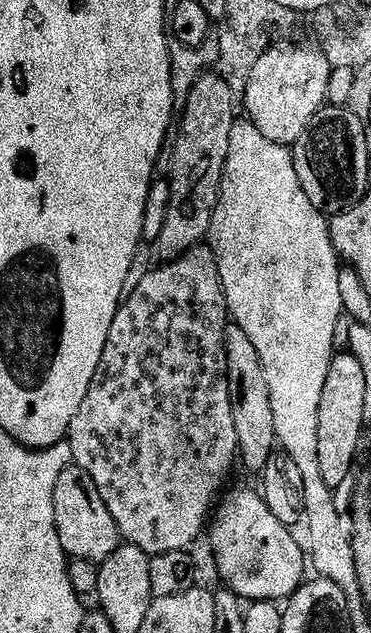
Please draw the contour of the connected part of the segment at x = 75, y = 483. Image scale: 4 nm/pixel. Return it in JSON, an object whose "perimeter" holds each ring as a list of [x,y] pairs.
{"perimeter":[[[73,464],[60,472],[60,480],[56,480],[54,507],[56,532],[60,532],[60,544],[71,559],[79,558],[101,564],[112,556],[112,552],[118,550],[120,535],[116,520],[112,520],[112,512],[108,512],[108,504],[104,504],[104,499],[88,472]]]}

